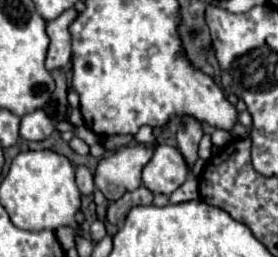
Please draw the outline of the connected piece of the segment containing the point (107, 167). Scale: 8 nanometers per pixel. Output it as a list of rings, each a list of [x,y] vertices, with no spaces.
[[[127,145],[109,157],[103,157],[95,169],[95,187],[107,201],[117,201],[123,193],[141,185],[141,169],[151,159],[153,149]]]

